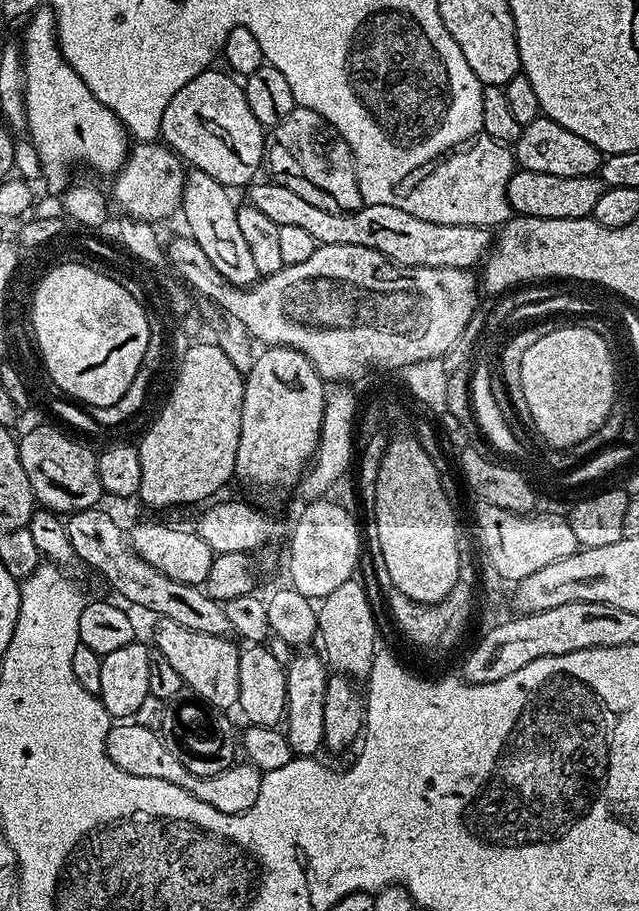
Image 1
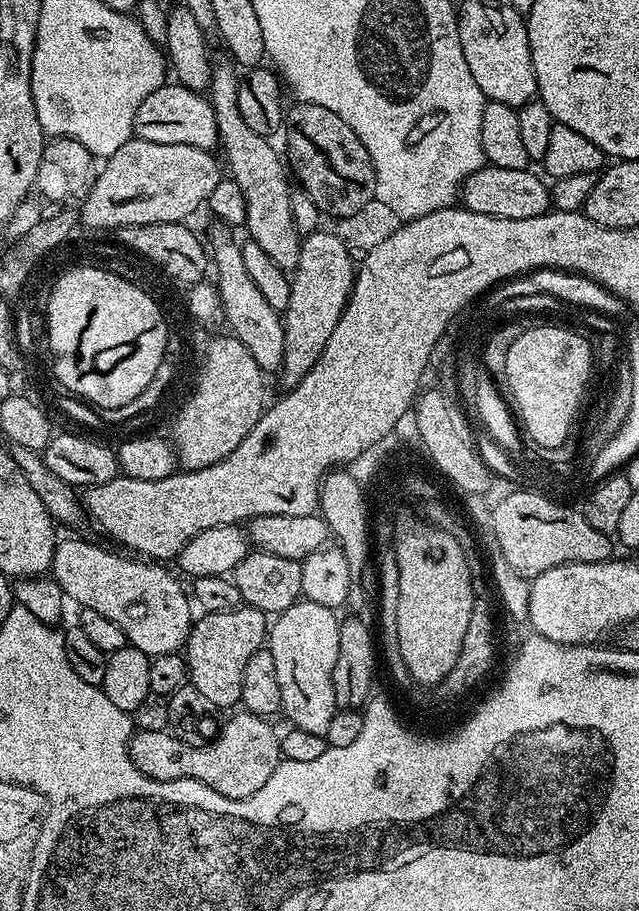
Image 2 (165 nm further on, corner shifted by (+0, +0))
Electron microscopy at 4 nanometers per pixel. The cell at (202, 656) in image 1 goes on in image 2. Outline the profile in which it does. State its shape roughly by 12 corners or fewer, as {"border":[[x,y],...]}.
{"border":[[203,613],[186,645],[188,679],[218,710],[242,698],[265,647],[265,613]]}

